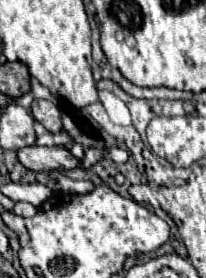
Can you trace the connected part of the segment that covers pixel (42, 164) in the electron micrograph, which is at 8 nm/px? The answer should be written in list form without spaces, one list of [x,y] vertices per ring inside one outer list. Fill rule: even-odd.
[[[27,146],[17,152],[19,162],[33,170],[33,172],[49,172],[49,170],[73,170],[81,166],[81,160],[77,160],[71,150],[63,146]]]

